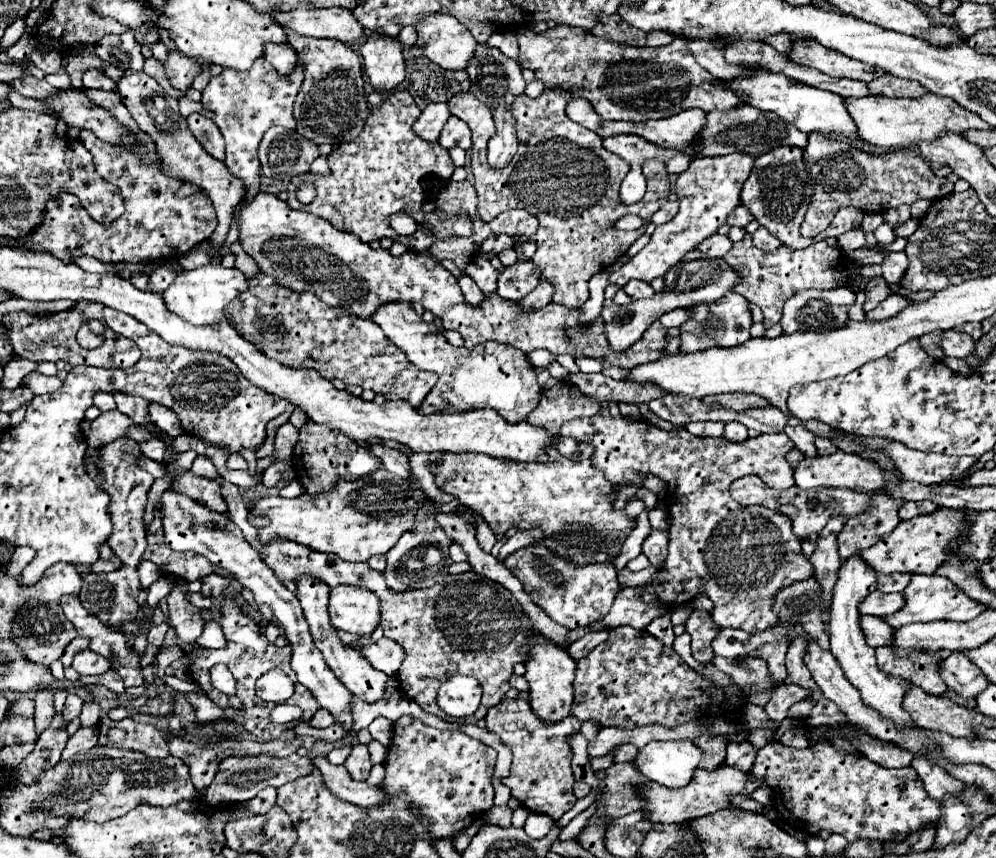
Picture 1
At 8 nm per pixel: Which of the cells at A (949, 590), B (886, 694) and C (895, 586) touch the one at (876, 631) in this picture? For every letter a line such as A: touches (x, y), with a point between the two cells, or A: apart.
A: touches (887, 623)
B: touches (863, 633)
C: apart

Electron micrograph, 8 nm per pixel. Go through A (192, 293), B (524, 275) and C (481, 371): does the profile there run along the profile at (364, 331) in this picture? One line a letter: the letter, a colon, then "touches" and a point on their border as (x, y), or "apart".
A: touches (236, 296)
B: apart
C: touches (408, 359)

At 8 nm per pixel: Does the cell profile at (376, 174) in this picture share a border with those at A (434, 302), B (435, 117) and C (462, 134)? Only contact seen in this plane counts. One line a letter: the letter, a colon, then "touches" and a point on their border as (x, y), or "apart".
A: touches (327, 220)
B: touches (418, 134)
C: touches (442, 146)

